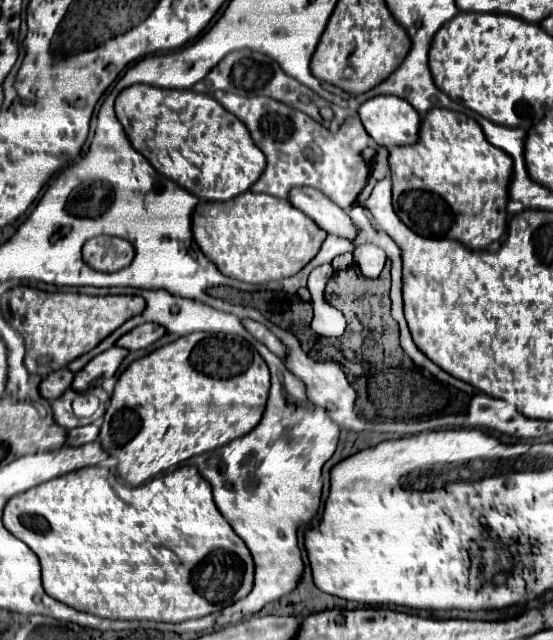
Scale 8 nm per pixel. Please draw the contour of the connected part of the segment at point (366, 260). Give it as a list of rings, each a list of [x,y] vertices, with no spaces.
[[[361,244],[353,252],[365,278],[377,278],[385,266],[385,252],[375,244]]]

